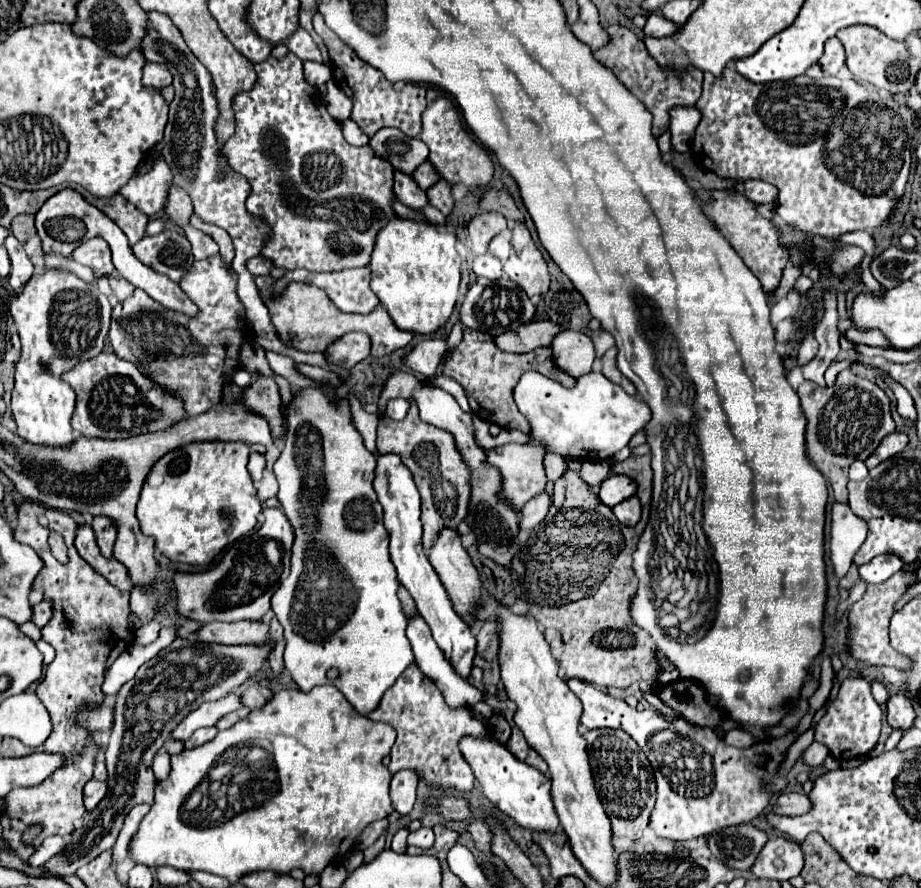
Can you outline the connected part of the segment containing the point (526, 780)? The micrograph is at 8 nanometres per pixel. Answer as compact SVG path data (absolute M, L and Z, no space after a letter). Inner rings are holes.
M463 737L459 743L459 749L465 757L465 761L471 765L485 797L507 817L511 817L519 827L535 833L557 833L559 829L559 817L555 813L549 789L551 779L517 761L503 745L499 745L495 739L475 739L475 737Z

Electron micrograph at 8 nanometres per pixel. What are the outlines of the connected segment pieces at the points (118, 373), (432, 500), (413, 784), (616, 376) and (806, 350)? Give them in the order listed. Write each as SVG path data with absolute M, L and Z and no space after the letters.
M101 351L89 361L81 361L61 379L71 385L77 395L71 427L75 435L99 437L99 439L127 439L141 433L153 433L177 425L177 421L189 417L181 397L173 397L165 387L157 385L151 377L141 373L137 363L125 361L115 353Z
M410 404L409 413L403 421L393 421L389 417L381 417L377 429L377 451L379 453L399 453L407 469L415 477L415 485L421 493L421 521L423 521L423 547L425 551L431 547L433 539L443 527L457 527L467 511L471 497L471 477L469 465L461 457L453 435L449 431L437 429L435 425L423 423L419 419L418 409Z
M401 771L393 775L391 781L391 801L395 811L411 813L415 805L415 791L417 791L417 775L411 771Z
M613 347L613 349L609 349L609 351L601 357L601 361L603 361L603 375L605 375L609 381L621 385L629 395L635 395L637 389L635 389L635 385L633 385L631 381L627 381L627 377L623 377L623 373L617 369L615 355L617 355L617 349Z
M807 335L807 337L803 339L803 343L801 343L797 363L799 363L799 365L807 365L807 363L817 355L817 351L819 351L819 343L815 341L813 335Z

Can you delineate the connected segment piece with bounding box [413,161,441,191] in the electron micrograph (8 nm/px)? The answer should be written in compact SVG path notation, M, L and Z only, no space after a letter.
M425 161L425 163L419 165L419 169L415 169L413 179L415 179L415 183L425 191L425 189L429 189L433 183L437 183L441 177L439 177L437 171L433 169L433 165L431 165L429 161Z

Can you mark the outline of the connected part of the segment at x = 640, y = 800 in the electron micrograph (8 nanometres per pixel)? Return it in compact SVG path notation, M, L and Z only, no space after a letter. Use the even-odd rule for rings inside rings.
M591 729L585 733L585 739L593 779L599 799L613 823L613 835L641 839L655 805L655 777L647 755L639 749L633 737L621 729Z

